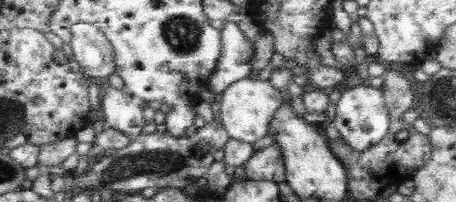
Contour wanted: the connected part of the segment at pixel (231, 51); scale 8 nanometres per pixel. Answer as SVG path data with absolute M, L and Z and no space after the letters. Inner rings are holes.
M224 23L221 31L223 39L221 58L207 89L215 95L222 94L233 83L248 78L253 70L251 60L255 56L254 42L245 36L238 23Z

